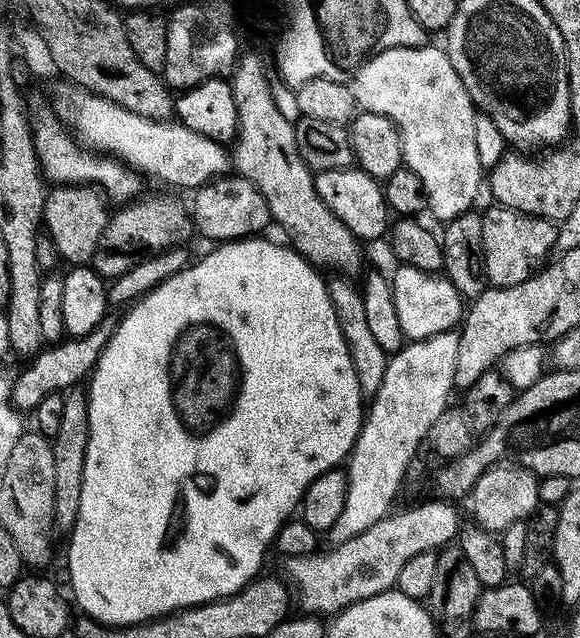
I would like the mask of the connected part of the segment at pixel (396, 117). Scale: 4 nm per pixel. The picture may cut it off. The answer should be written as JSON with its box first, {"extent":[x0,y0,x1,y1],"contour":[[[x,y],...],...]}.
{"extent":[352,47,484,222],"contour":[[[441,47],[438,48],[389,48],[378,52],[358,71],[352,87],[359,109],[384,114],[400,130],[405,167],[416,170],[416,175],[424,181],[430,203],[429,215],[449,222],[475,207],[478,187],[484,184],[484,170],[480,166],[480,158],[476,158],[475,106],[470,101],[464,82],[460,82],[460,74],[456,74],[449,55]]]}

